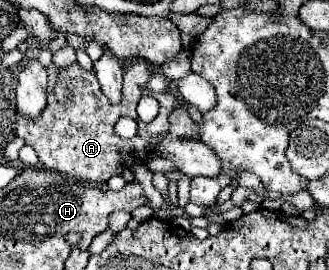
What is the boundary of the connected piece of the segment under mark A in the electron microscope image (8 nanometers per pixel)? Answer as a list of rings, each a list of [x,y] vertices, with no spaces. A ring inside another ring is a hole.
[[[145,60],[141,62],[129,62],[125,66],[125,80],[123,80],[123,102],[119,106],[113,106],[101,92],[101,86],[95,78],[93,72],[83,70],[79,64],[73,64],[69,68],[60,69],[54,64],[46,67],[48,75],[47,87],[47,108],[45,112],[39,116],[39,120],[29,122],[21,116],[17,116],[17,134],[35,148],[37,156],[39,156],[39,164],[43,168],[49,170],[57,170],[61,174],[73,176],[75,180],[83,180],[83,182],[107,182],[113,174],[121,174],[123,170],[131,170],[133,164],[143,164],[149,156],[149,146],[151,146],[151,138],[159,136],[163,132],[169,130],[169,112],[173,108],[179,106],[177,98],[169,92],[165,94],[155,94],[153,98],[159,102],[159,114],[151,124],[145,124],[137,118],[135,108],[141,96],[151,94],[143,88],[143,84],[147,84],[149,80],[149,64]],[[58,75],[65,78],[67,88],[71,90],[71,98],[67,102],[57,102],[57,98],[53,93],[54,85]],[[119,116],[129,116],[133,120],[137,120],[139,128],[137,134],[131,140],[123,140],[115,134],[115,122]]]

